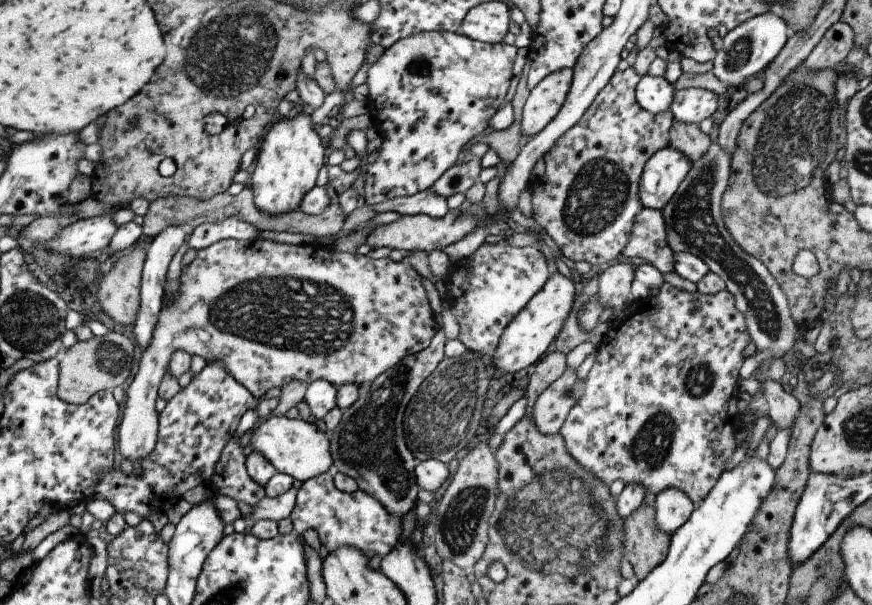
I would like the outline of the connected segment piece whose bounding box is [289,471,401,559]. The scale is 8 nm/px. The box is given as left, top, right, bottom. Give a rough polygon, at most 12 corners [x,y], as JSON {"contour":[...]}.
{"contour":[[327,471],[296,490],[293,532],[312,528],[327,553],[369,559],[399,539],[401,519]]}

